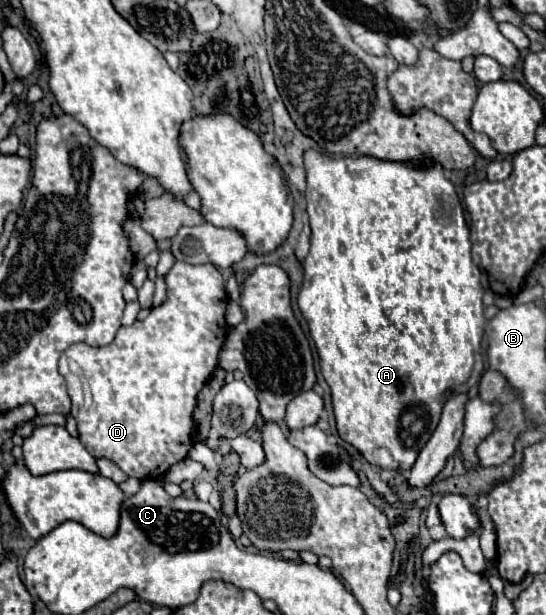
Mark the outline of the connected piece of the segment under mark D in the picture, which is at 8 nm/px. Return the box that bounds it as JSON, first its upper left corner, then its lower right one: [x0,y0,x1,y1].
[59,262,227,480]

